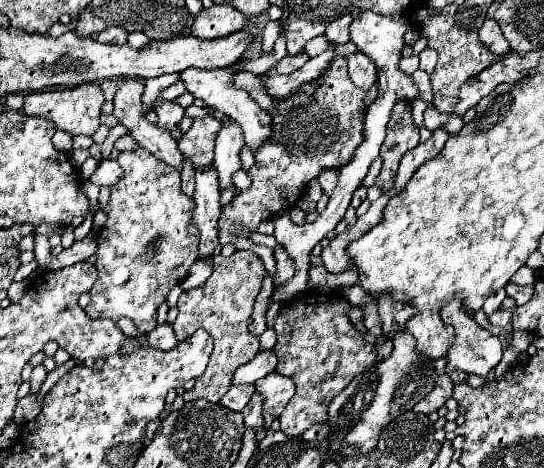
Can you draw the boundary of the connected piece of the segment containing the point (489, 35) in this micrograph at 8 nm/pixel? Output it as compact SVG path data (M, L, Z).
M484 20L482 28L478 30L478 38L480 38L482 44L486 44L498 56L504 56L504 54L510 52L510 46L504 40L504 36L500 32L500 26L494 20Z

